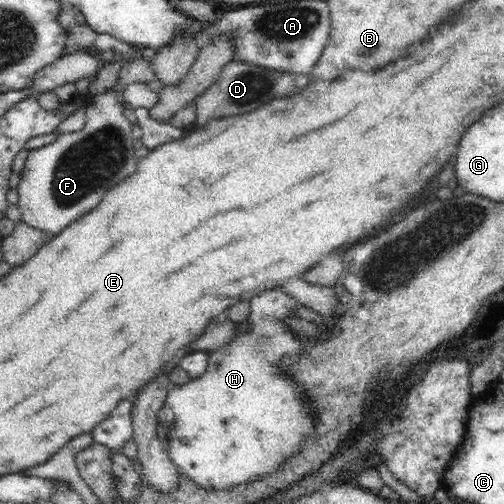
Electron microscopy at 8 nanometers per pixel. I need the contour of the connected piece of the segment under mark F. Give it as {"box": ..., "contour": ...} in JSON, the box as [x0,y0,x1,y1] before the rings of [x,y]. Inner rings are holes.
{"box":[16,90,136,236],"contour":[[[114,90],[89,97],[84,108],[88,122],[82,130],[59,135],[54,143],[28,154],[16,188],[21,222],[46,236],[58,236],[75,220],[96,208],[110,188],[136,172],[133,124],[122,114],[124,107]]]}

